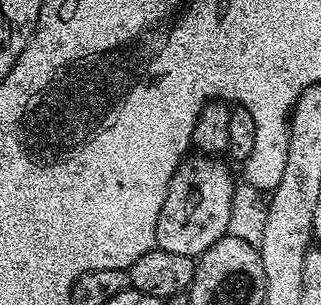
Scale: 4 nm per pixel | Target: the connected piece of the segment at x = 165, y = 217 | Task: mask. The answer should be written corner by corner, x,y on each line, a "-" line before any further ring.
193,158
182,161
171,177
167,201
163,201
155,229
156,250
196,257
211,249
211,245
215,245
215,241
222,239
228,232
235,178
220,158

